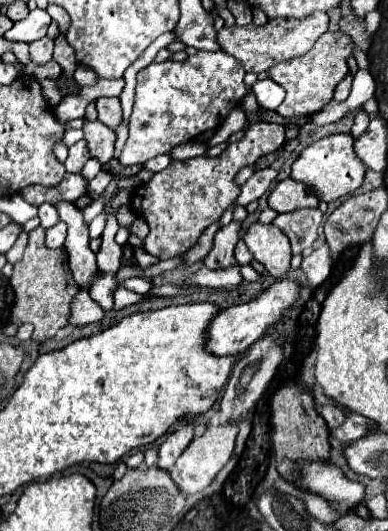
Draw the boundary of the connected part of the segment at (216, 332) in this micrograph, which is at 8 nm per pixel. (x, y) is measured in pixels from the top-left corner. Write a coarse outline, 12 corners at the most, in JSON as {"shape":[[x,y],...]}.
{"shape":[[283,279],[257,299],[219,311],[205,349],[243,355],[299,295]]}

